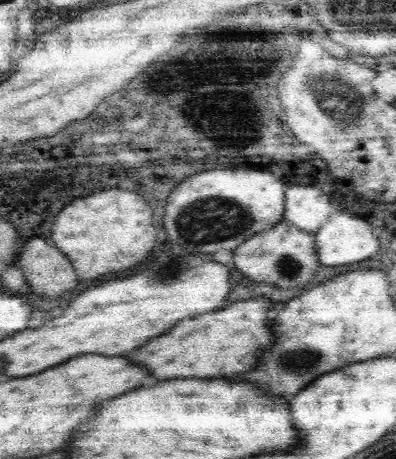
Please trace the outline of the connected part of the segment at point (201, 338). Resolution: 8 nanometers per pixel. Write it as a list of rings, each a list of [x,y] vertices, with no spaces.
[[[264,298],[234,302],[224,310],[208,312],[204,316],[194,316],[180,320],[164,336],[148,340],[136,352],[126,354],[132,362],[148,368],[148,372],[158,378],[218,378],[234,376],[254,368],[262,350],[268,348],[272,334],[268,330],[270,304]]]

